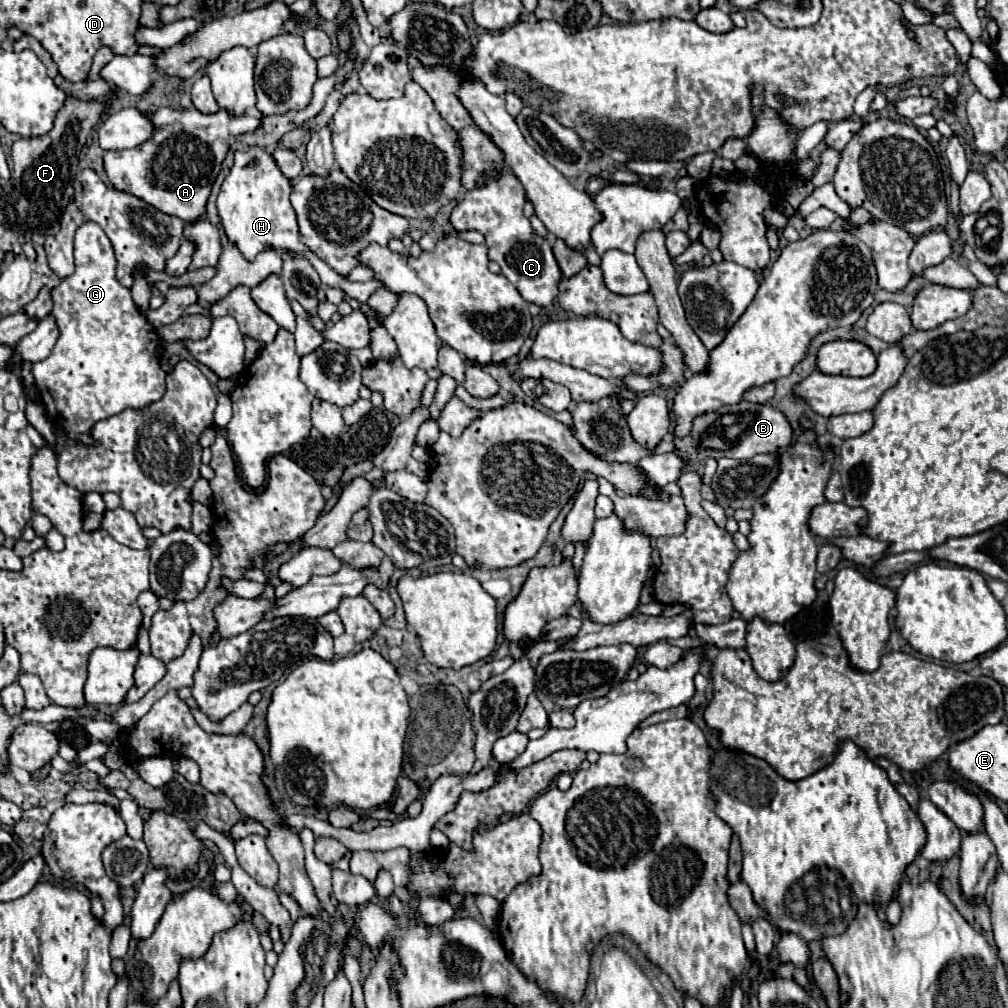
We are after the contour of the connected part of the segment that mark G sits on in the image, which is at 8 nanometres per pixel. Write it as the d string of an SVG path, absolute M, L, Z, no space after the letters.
M85 222L75 234L75 272L63 278L51 290L51 314L57 322L59 338L51 354L31 368L47 416L53 424L59 424L67 432L69 440L75 442L81 434L91 434L91 428L97 420L119 414L125 408L141 410L155 400L161 400L165 394L165 372L157 358L161 338L147 322L143 312L135 306L131 290L117 282L115 270L117 258L107 234L95 222Z

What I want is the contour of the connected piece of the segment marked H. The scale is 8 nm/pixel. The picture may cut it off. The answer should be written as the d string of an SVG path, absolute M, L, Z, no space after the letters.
M247 146L243 150L237 150L235 164L233 164L229 176L225 178L225 182L221 186L221 194L217 198L217 210L219 210L227 238L231 242L235 242L235 246L241 250L241 254L247 260L253 260L259 252L269 250L269 248L301 252L311 260L311 264L319 272L321 282L325 286L339 286L345 290L347 296L351 296L363 304L381 286L381 282L377 282L377 280L347 282L343 276L335 274L329 266L325 266L325 262L321 262L315 254L311 254L311 250L299 240L297 216L289 202L289 194L291 194L289 178L283 176L279 166L275 164L273 156L265 148Z

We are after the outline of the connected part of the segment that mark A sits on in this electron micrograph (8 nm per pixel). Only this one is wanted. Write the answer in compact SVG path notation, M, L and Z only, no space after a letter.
M165 106L151 112L149 120L153 122L153 128L155 128L153 136L147 142L139 144L139 148L105 152L105 156L103 156L105 172L117 190L129 192L129 194L145 200L147 204L155 206L157 210L177 216L185 222L195 222L205 214L207 198L211 194L211 184L213 184L215 176L219 174L225 154L229 150L229 136L233 140L235 136L255 130L261 124L259 118L249 116L249 114L235 116L235 114L229 114L227 110L219 110L215 114L203 114L195 108L185 110L185 108L165 108Z

